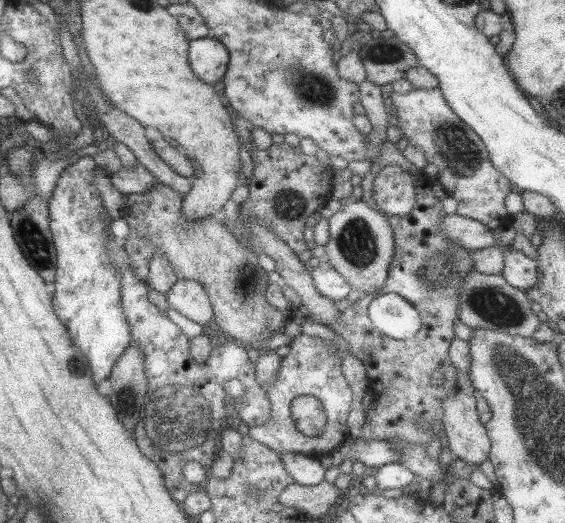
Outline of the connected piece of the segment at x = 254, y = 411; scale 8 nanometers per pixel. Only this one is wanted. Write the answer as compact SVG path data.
M108 229L108 245L110 246L110 261L120 270L120 301L126 321L130 326L131 340L143 353L143 364L148 378L147 398L139 410L139 420L134 430L134 439L138 449L152 460L163 475L164 485L171 498L180 505L188 494L195 492L197 486L189 486L181 474L181 467L185 462L195 461L210 469L220 451L220 432L227 424L227 400L223 383L231 379L241 381L244 386L243 396L237 408L238 419L245 421L248 426L258 427L270 417L270 402L266 392L255 382L254 365L247 358L246 346L234 340L227 340L223 344L214 342L210 358L205 363L196 363L190 359L188 352L189 340L181 329L167 318L167 315L157 309L147 299L146 281L137 278L128 265L126 252L114 242Z

